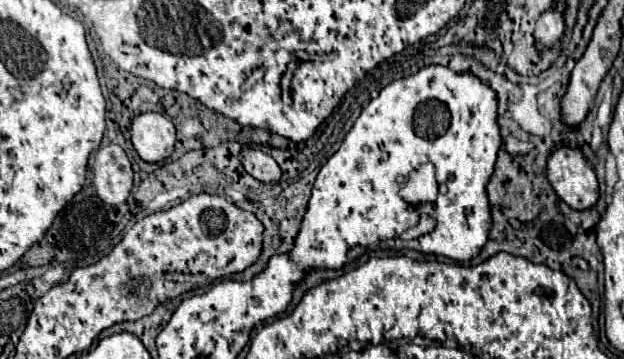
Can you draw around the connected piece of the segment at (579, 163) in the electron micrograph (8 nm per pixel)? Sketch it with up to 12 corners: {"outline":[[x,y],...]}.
{"outline":[[572,146],[548,156],[548,180],[576,210],[598,200],[596,172]]}

